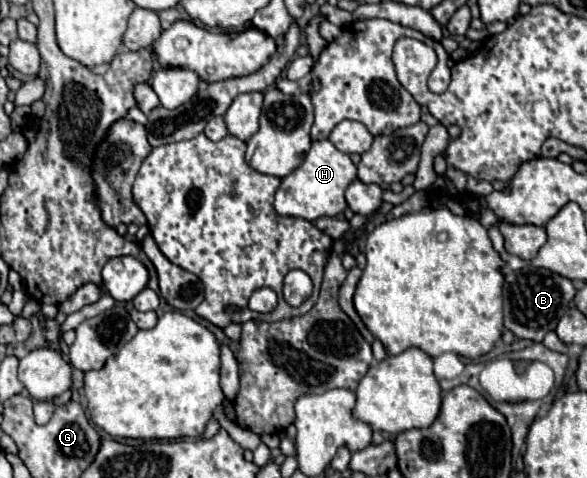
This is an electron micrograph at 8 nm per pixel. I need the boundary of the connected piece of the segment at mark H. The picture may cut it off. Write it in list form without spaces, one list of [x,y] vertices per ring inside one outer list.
[[[328,139],[314,141],[304,163],[280,181],[274,209],[278,215],[302,217],[306,221],[314,221],[318,217],[336,217],[346,209],[344,191],[354,179],[356,179],[356,165],[350,161],[346,153],[338,151]]]

